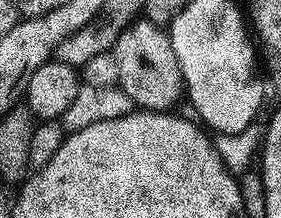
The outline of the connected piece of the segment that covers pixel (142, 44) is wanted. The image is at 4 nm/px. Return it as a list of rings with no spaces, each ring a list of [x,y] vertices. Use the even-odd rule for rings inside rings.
[[[143,18],[137,19],[127,30],[125,30],[115,46],[112,47],[111,54],[118,62],[119,88],[126,94],[130,94],[133,105],[137,109],[150,112],[167,112],[175,109],[175,104],[182,100],[185,95],[184,79],[180,77],[180,67],[174,54],[171,35],[161,25],[152,24]]]

